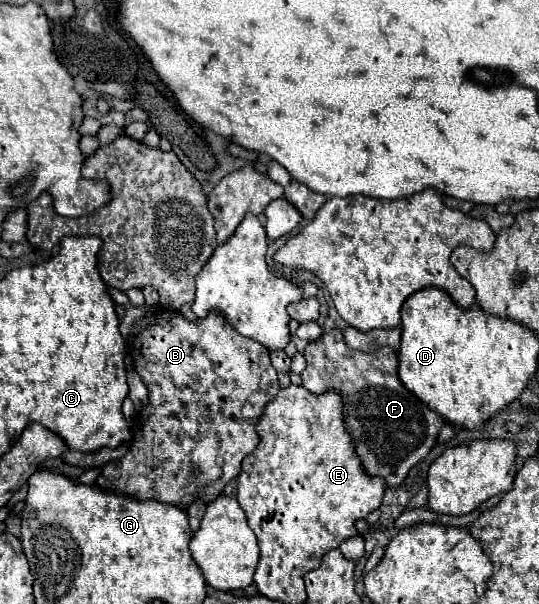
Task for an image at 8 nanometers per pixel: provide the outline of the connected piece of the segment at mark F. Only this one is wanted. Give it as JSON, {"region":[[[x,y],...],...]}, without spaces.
{"region":[[[335,328],[327,334],[323,334],[319,340],[311,342],[305,348],[305,358],[307,358],[307,368],[303,370],[301,378],[303,378],[303,386],[307,390],[311,390],[313,394],[321,394],[327,388],[335,388],[341,392],[345,408],[343,408],[343,418],[345,418],[345,428],[351,434],[355,448],[361,456],[361,462],[365,466],[365,470],[371,476],[383,476],[387,486],[399,486],[405,476],[409,474],[409,470],[423,460],[429,450],[435,446],[439,430],[445,426],[445,420],[429,410],[427,404],[423,404],[415,394],[411,394],[403,382],[399,380],[399,360],[397,360],[397,352],[391,350],[389,346],[381,346],[375,352],[361,352],[361,350],[353,350],[345,338],[343,338],[343,330]]]}

